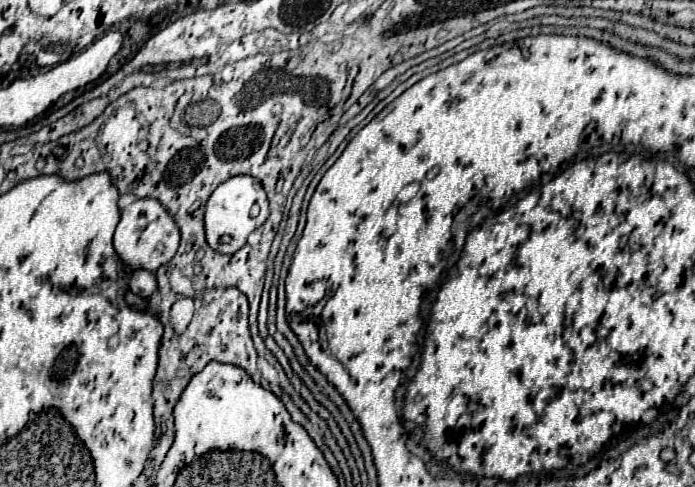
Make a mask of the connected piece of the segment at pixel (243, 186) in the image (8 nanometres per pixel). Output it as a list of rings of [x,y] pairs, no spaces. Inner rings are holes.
[[[237,175],[237,177],[231,177],[227,179],[225,183],[221,183],[213,195],[209,197],[207,201],[207,211],[205,211],[205,231],[207,231],[207,243],[219,251],[219,253],[235,253],[239,251],[245,243],[247,243],[247,237],[251,231],[255,231],[259,225],[263,225],[263,221],[267,219],[267,207],[269,207],[269,201],[267,201],[267,195],[265,195],[265,189],[263,185],[251,177],[251,175]],[[253,203],[259,203],[261,205],[261,213],[259,217],[251,219],[249,217],[249,211],[251,211],[251,205]],[[223,235],[229,235],[231,241],[227,245],[221,245],[219,239]]]

